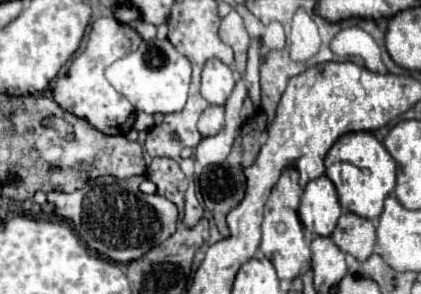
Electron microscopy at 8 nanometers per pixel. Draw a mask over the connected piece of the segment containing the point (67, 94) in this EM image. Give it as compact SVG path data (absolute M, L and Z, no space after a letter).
M113 16L97 18L91 24L85 50L77 54L77 58L71 62L67 76L57 78L53 86L55 102L63 110L87 120L93 128L97 128L103 134L127 134L135 122L135 108L127 98L115 92L115 88L109 82L105 82L105 68L111 66L115 60L127 56L131 50L135 50L139 42L141 42L141 36L129 24L123 24Z

